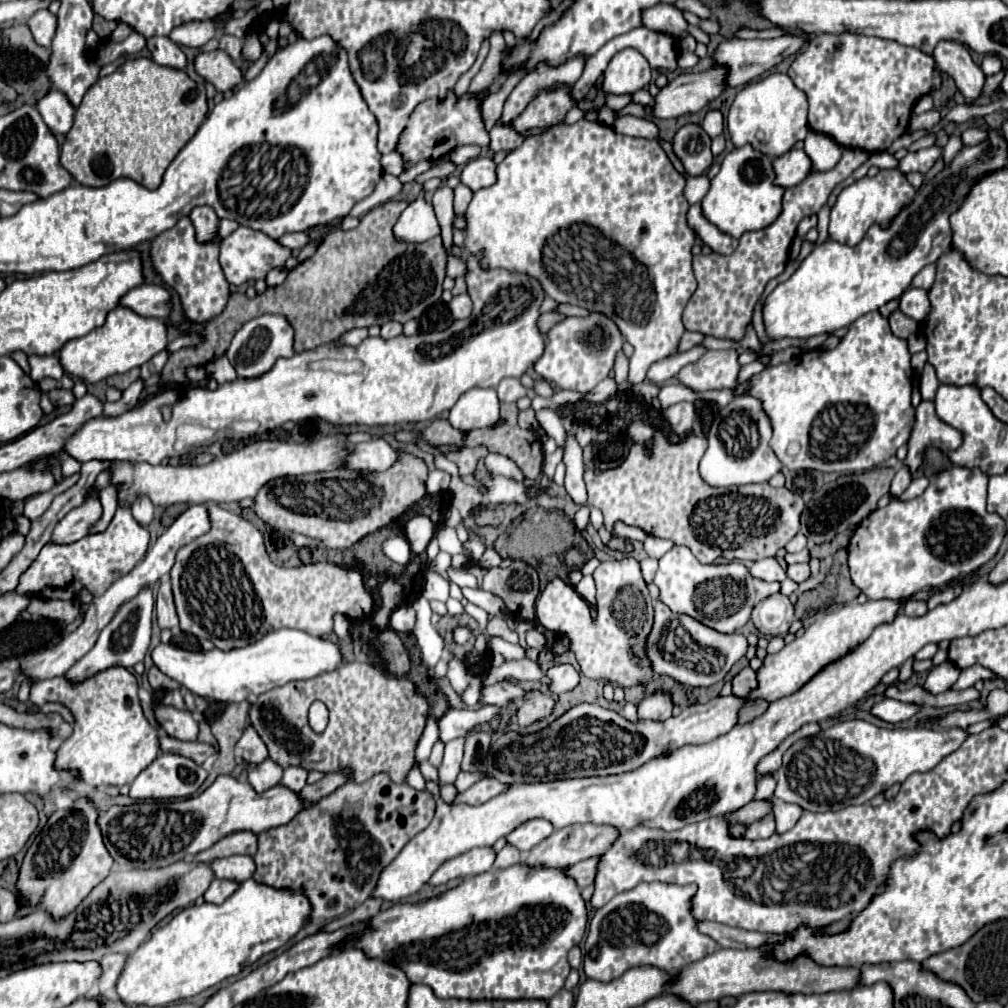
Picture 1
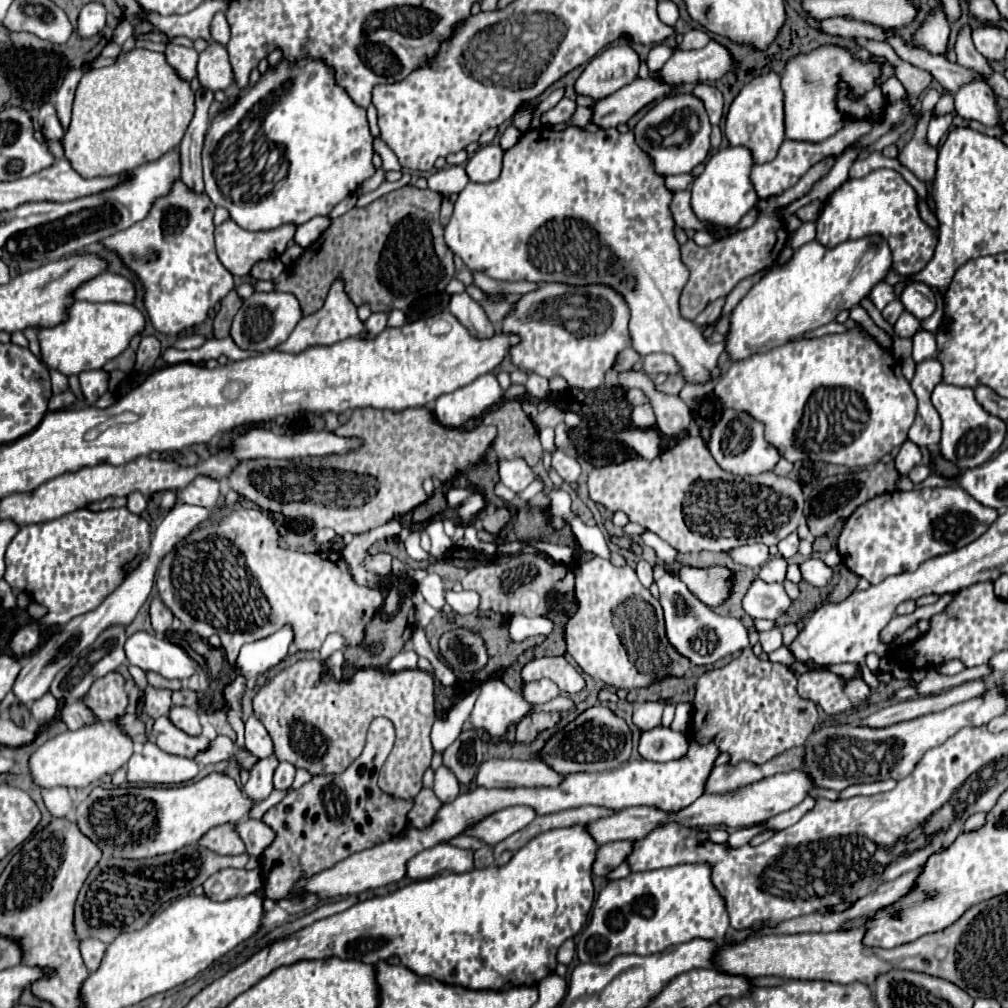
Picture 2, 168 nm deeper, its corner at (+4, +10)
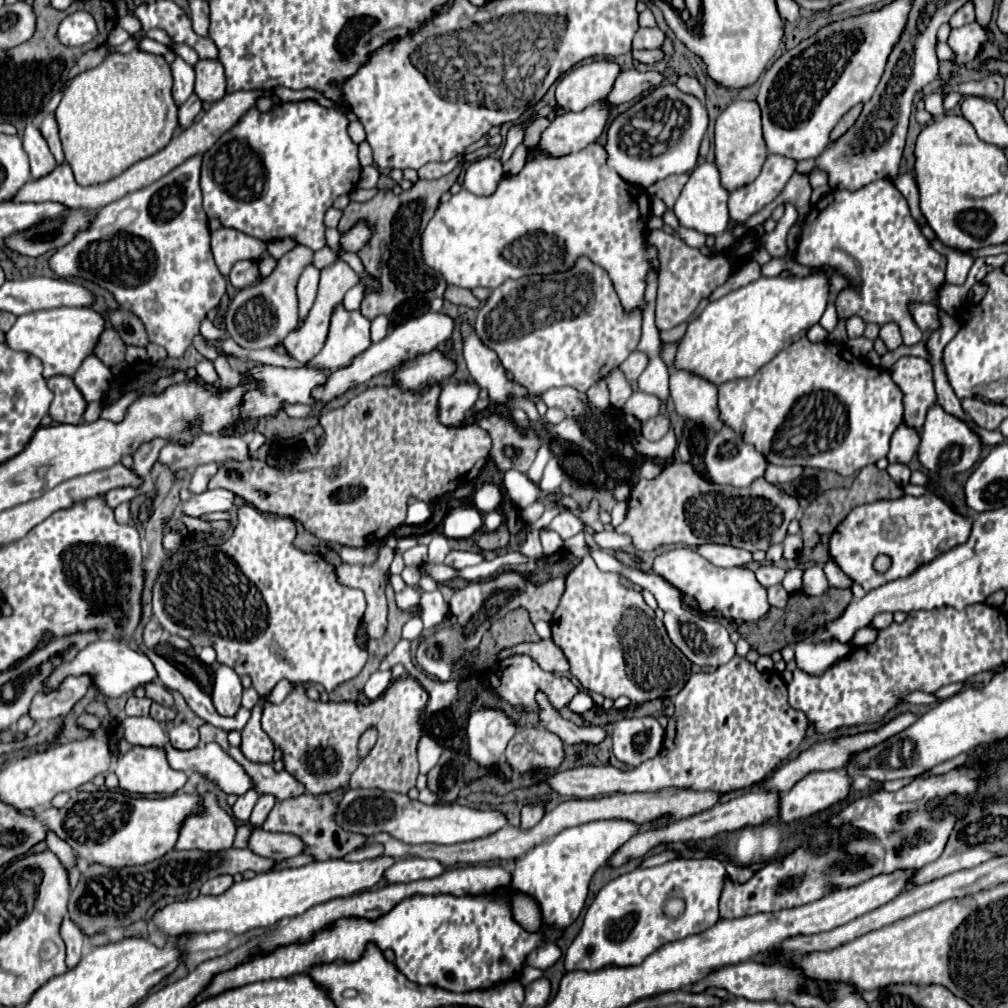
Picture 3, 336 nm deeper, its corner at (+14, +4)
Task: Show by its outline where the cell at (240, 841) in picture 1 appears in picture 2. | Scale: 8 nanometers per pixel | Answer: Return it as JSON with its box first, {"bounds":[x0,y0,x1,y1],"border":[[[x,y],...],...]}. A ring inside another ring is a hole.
{"bounds":[236,818,274,858],"border":[[[252,818],[238,822],[236,832],[240,834],[240,838],[246,846],[246,852],[254,858],[258,858],[262,854],[262,850],[274,840],[274,832],[264,822],[252,820]]]}

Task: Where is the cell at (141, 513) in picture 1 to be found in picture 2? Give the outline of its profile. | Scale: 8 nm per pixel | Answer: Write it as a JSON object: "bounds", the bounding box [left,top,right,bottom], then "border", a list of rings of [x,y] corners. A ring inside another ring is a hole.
{"bounds":[126,492,146,514],"border":[[[138,492],[128,494],[128,504],[126,504],[126,508],[128,508],[132,514],[142,514],[144,508],[146,508],[146,498],[144,498],[142,494],[138,494]]]}

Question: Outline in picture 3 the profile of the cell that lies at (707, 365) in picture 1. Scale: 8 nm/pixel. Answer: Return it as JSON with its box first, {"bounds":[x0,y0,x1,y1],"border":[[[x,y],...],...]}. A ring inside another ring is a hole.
{"bounds":[618,352,648,382],"border":[[[632,352],[618,368],[624,372],[624,376],[630,380],[630,382],[634,382],[634,380],[638,380],[638,376],[642,374],[642,370],[648,366],[648,356],[644,354],[644,352]]]}

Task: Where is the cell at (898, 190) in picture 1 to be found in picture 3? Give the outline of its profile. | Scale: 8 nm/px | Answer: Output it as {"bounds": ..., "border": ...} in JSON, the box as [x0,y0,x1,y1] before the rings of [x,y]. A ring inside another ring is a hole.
{"bounds":[794,180,946,346],"border":[[[876,180],[858,192],[832,190],[820,202],[816,202],[814,208],[804,218],[794,260],[802,266],[828,266],[832,270],[842,272],[848,280],[848,286],[840,290],[836,296],[838,318],[848,320],[850,316],[860,316],[866,324],[874,322],[878,326],[894,322],[898,324],[906,346],[914,346],[924,338],[908,306],[914,302],[936,300],[938,290],[944,284],[944,272],[946,272],[946,256],[936,252],[932,244],[924,238],[920,226],[910,216],[906,198],[890,180]]]}

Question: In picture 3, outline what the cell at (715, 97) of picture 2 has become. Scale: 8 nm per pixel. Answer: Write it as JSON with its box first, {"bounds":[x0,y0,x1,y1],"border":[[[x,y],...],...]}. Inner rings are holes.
{"bounds":[676,74,704,100],"border":[[[682,74],[682,76],[678,76],[676,84],[678,84],[678,88],[680,88],[682,92],[688,92],[688,94],[694,94],[696,98],[704,100],[704,88],[700,86],[700,82],[698,82],[696,78],[692,78],[692,76],[686,76],[686,74]]]}

